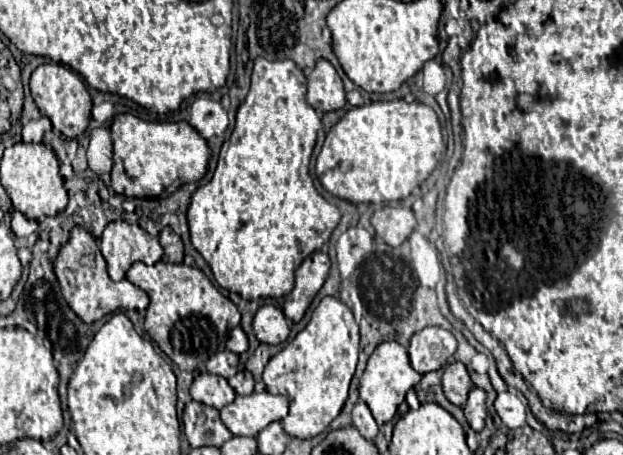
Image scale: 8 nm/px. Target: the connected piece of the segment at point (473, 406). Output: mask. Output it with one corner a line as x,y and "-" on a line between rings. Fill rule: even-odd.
472,388
468,402
464,404
464,414
466,420
470,424
472,430
480,432
484,428
484,420
486,420
486,392
482,388

